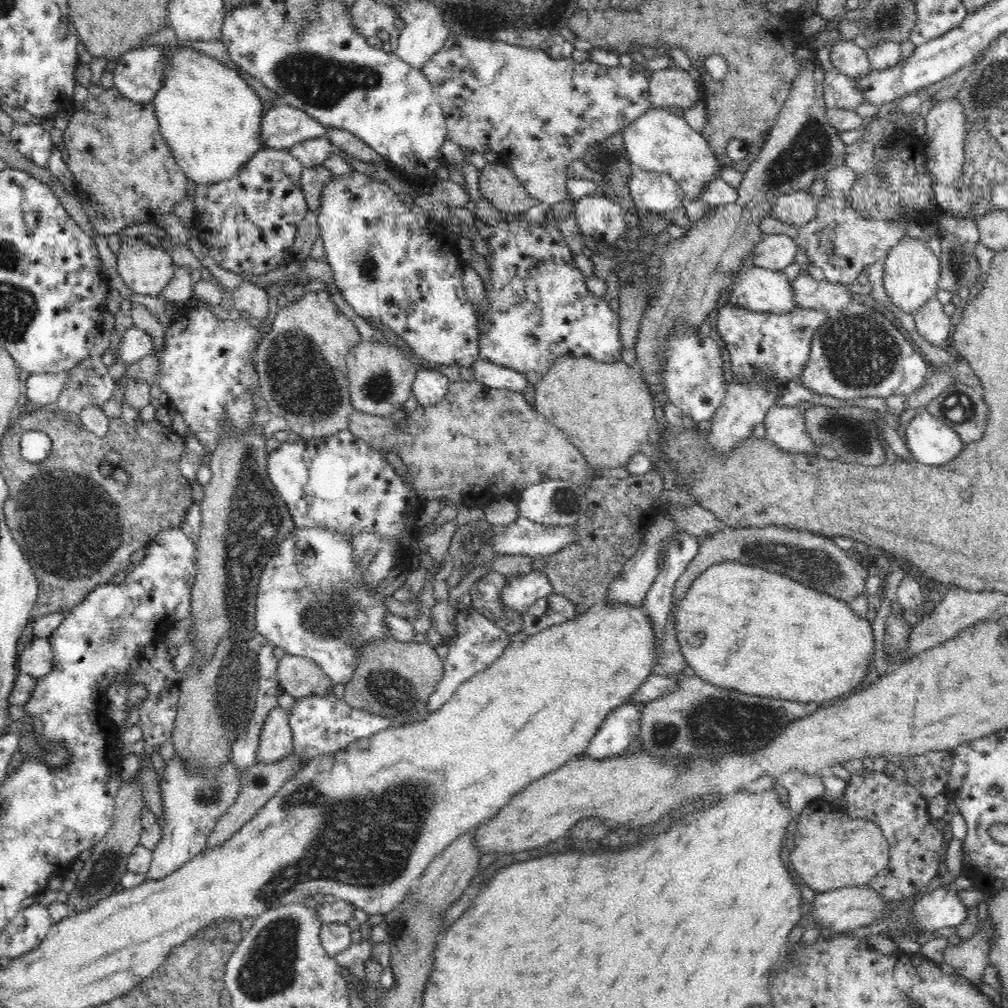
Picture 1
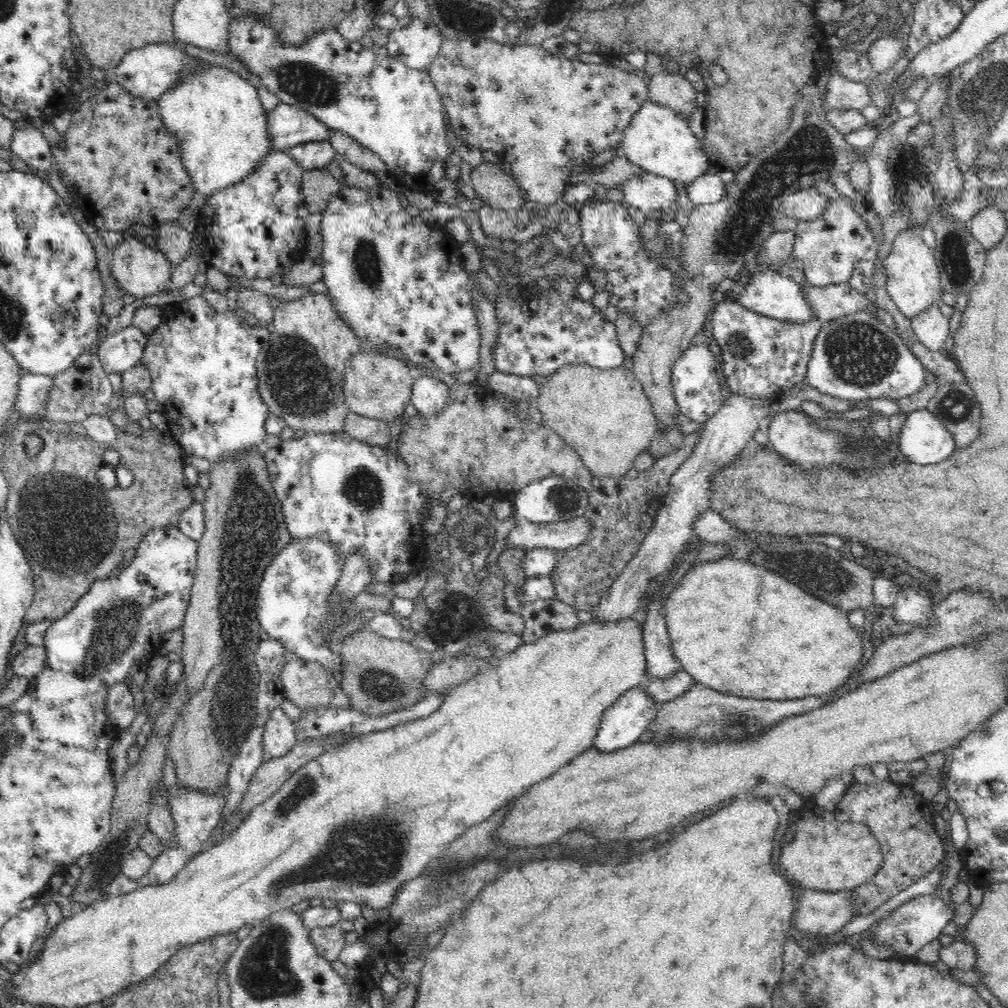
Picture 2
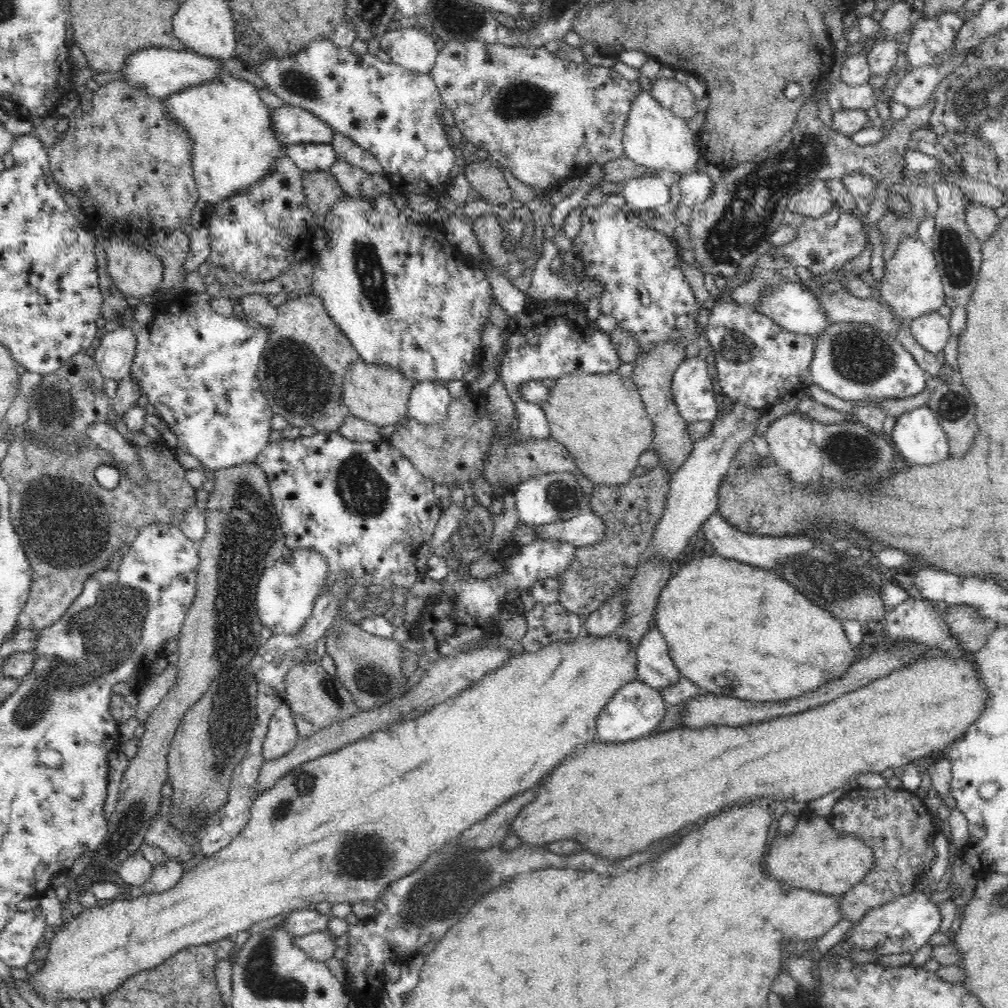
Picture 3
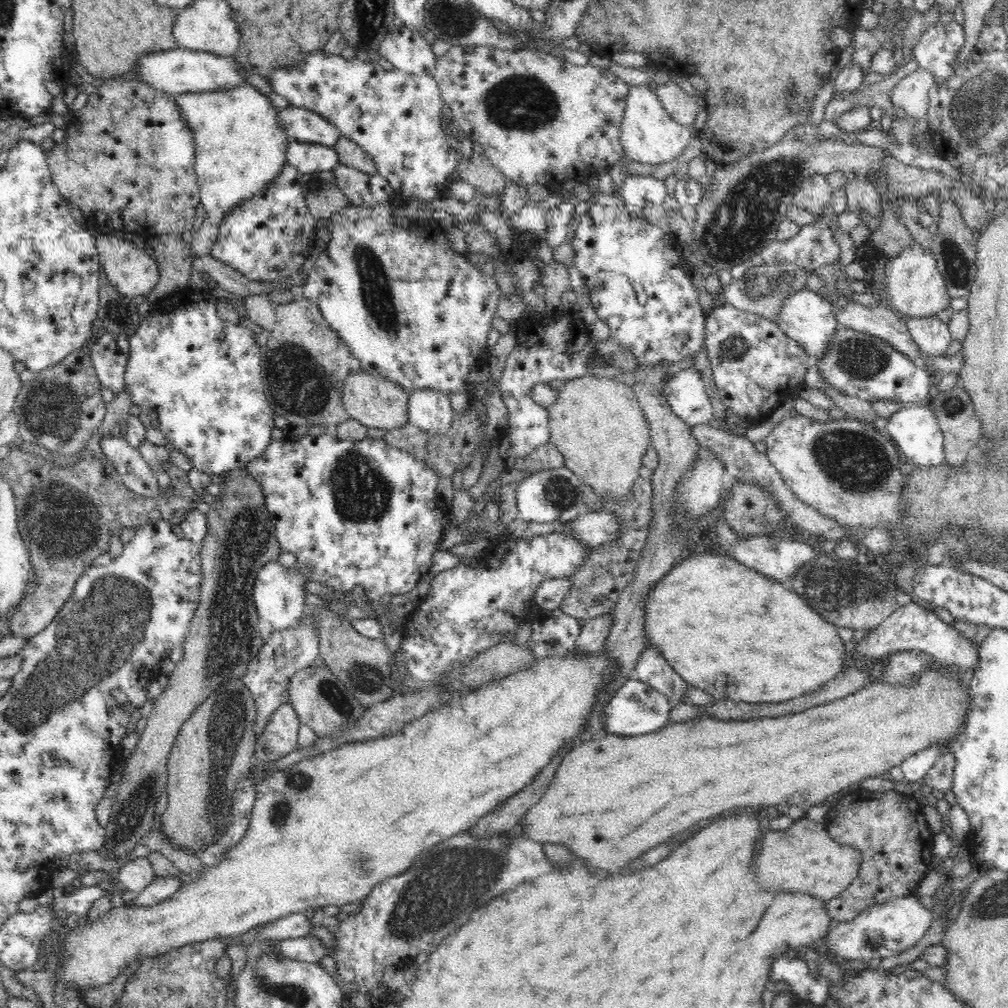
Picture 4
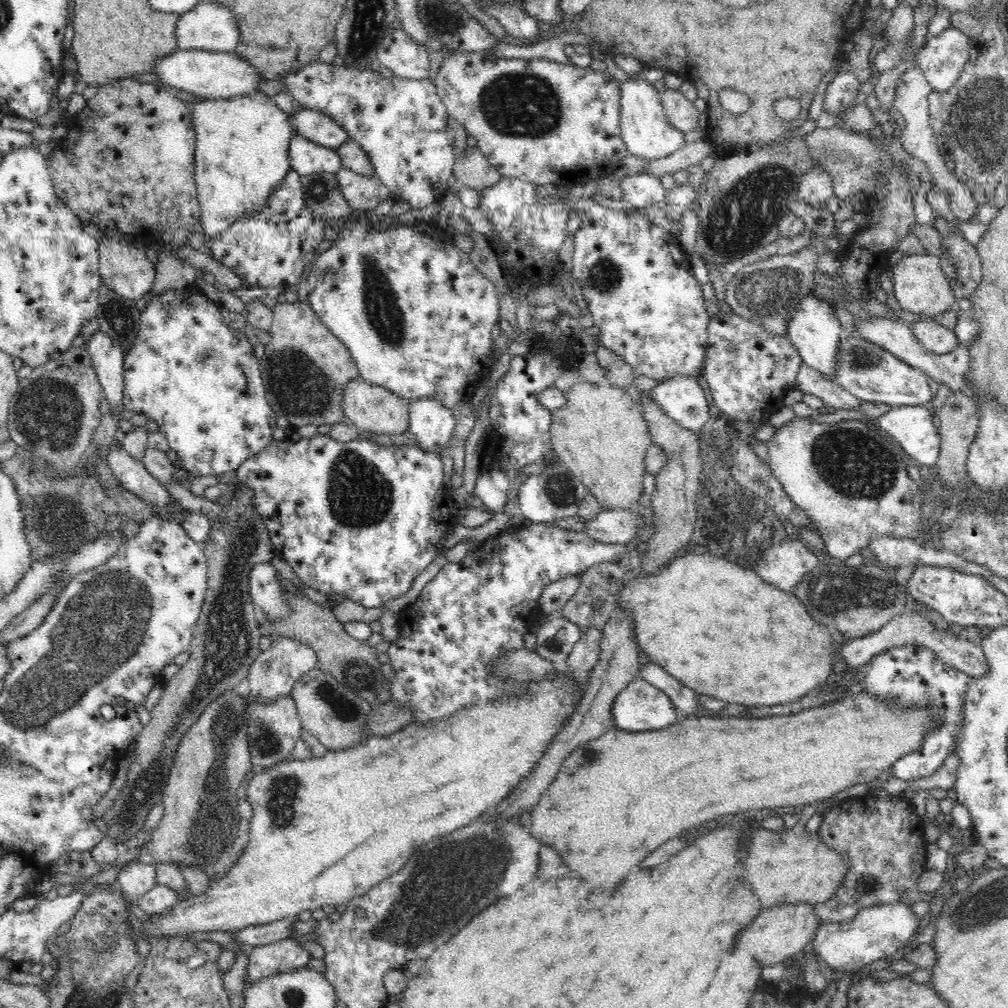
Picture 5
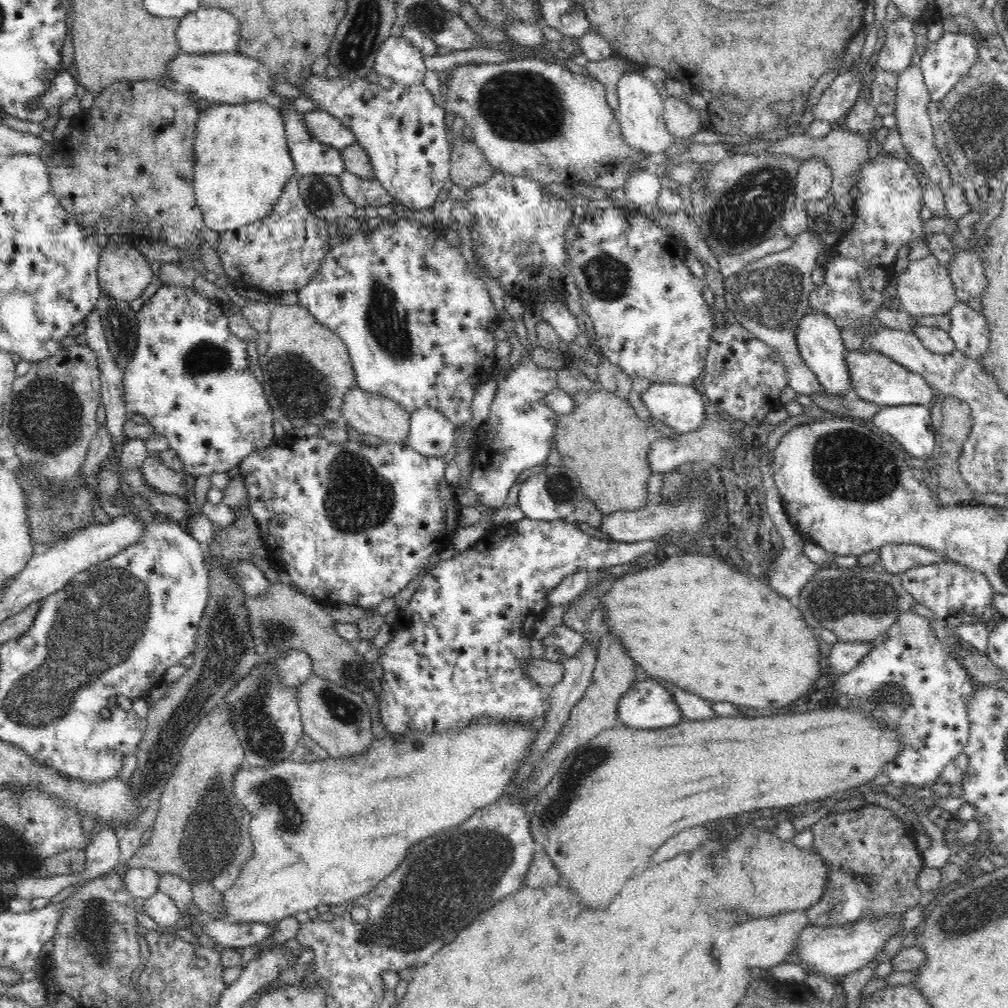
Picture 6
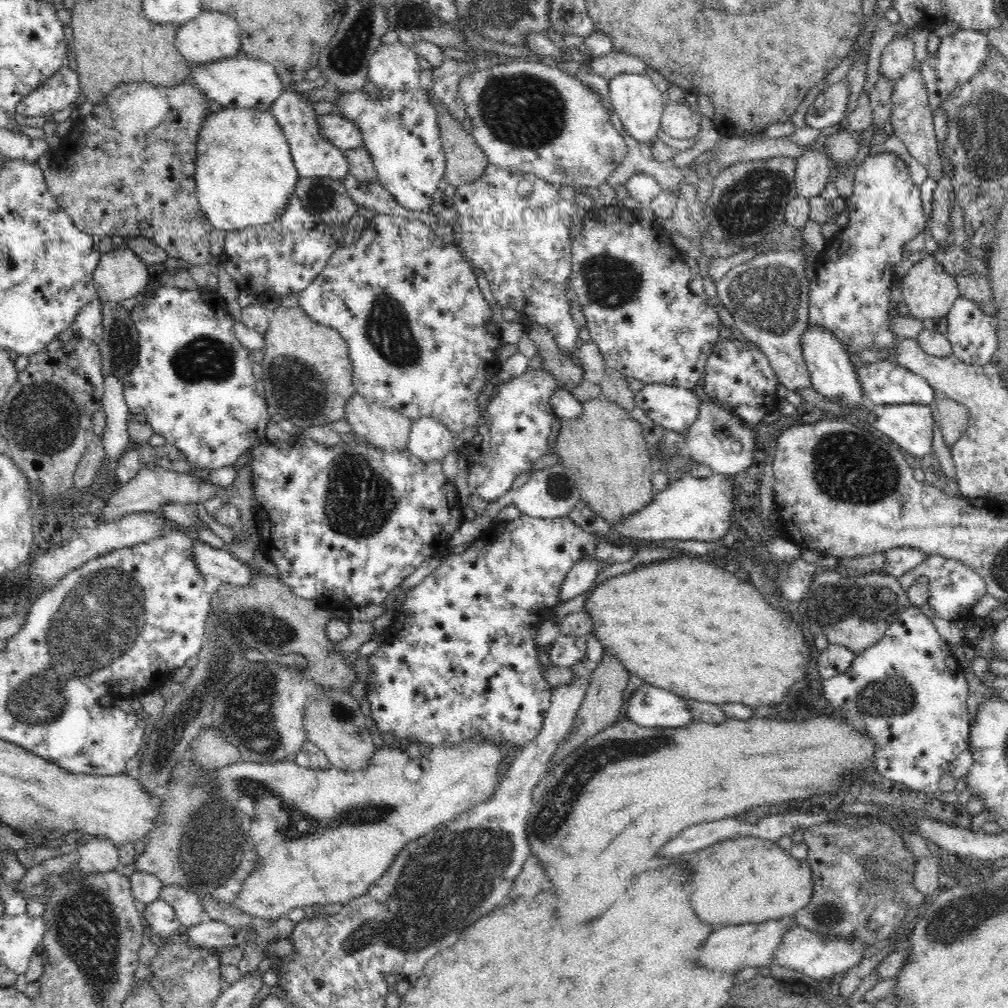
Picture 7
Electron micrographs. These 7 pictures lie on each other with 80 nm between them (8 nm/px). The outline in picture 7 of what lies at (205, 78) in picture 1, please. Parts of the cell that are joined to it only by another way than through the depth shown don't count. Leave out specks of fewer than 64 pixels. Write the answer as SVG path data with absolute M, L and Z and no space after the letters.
M226 107L210 114L200 130L196 154L198 202L213 228L227 234L276 220L299 180L289 142L271 109Z

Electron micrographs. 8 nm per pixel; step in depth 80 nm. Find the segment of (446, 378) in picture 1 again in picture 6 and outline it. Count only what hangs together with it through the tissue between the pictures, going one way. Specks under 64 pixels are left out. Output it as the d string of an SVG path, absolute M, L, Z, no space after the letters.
M420 408L411 413L406 443L426 458L444 457L454 445L456 427L433 408Z

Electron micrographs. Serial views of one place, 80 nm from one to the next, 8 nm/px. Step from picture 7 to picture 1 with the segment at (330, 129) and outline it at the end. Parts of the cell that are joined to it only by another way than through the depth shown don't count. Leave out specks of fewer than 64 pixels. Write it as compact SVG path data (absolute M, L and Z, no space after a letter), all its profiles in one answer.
M281 99L275 105L265 111L264 119L260 123L260 139L265 148L286 150L292 148L298 142L304 142L308 138L320 138L326 136L327 128L318 120L311 118L306 112L289 106Z

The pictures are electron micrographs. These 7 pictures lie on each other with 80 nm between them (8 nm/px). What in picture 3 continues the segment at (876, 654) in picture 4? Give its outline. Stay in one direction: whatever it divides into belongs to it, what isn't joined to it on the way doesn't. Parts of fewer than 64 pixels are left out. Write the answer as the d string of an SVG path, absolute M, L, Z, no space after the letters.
M909 596L906 601L895 606L892 611L887 612L884 632L886 636L894 639L893 643L904 642L905 644L914 644L914 642L921 642L921 644L927 644L929 648L944 652L946 656L962 656L962 654L972 656L970 651L960 647L956 637L952 637L952 633L948 629L948 623L938 613L936 605L920 596Z

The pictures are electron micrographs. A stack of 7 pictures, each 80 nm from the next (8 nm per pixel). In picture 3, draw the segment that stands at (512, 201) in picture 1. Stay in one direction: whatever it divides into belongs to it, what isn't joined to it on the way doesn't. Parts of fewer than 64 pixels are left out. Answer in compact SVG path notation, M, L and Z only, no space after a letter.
M490 159L480 160L470 164L465 164L463 169L466 179L468 179L472 188L479 194L480 198L490 204L506 206L513 204L510 190L503 174L503 169Z

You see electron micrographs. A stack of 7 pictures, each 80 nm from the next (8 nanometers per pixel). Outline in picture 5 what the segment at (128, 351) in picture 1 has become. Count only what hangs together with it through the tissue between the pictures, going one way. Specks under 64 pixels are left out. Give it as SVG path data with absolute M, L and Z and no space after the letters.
M101 329L96 330L86 345L92 364L103 388L103 396L110 404L111 412L123 410L125 354L119 344L108 338Z

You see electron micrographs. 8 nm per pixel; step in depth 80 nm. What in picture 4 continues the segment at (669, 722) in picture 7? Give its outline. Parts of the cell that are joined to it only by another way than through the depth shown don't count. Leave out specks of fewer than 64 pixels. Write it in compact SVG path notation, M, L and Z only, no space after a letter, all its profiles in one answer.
M631 675L628 682L618 688L614 692L614 696L604 705L604 712L602 712L603 733L616 733L620 737L633 737L660 730L669 724L670 708L671 705L666 695Z

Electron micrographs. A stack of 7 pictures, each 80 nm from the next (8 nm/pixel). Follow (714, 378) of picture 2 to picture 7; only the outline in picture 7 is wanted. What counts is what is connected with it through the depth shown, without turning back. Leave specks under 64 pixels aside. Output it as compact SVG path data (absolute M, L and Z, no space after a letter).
M644 384L634 395L634 404L666 430L686 433L698 418L699 397L682 386Z

